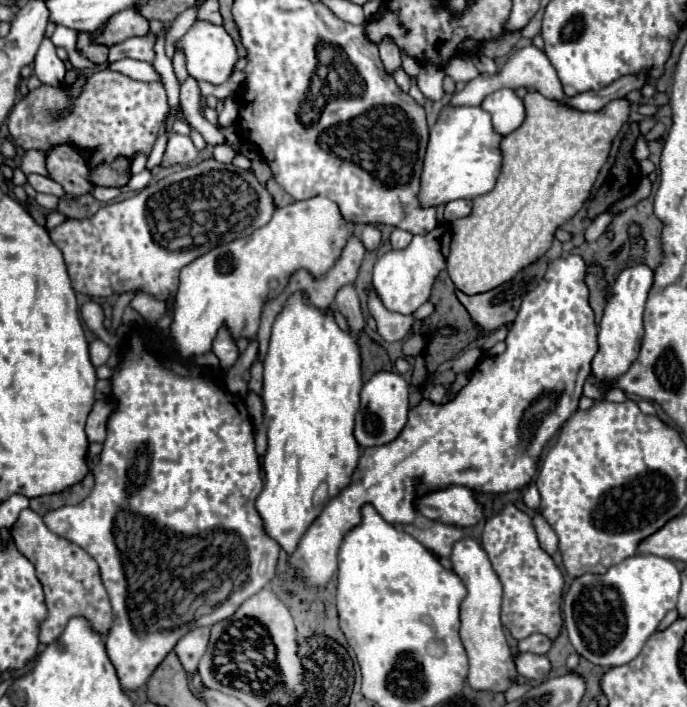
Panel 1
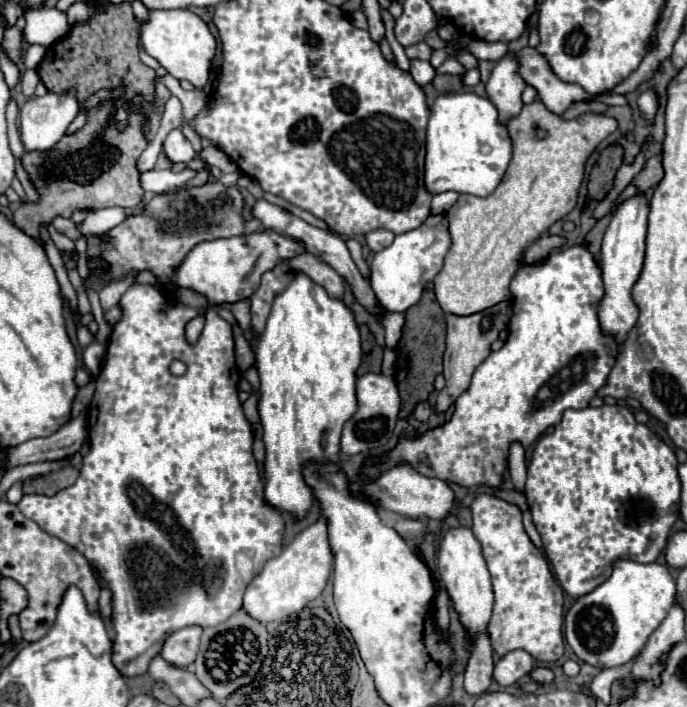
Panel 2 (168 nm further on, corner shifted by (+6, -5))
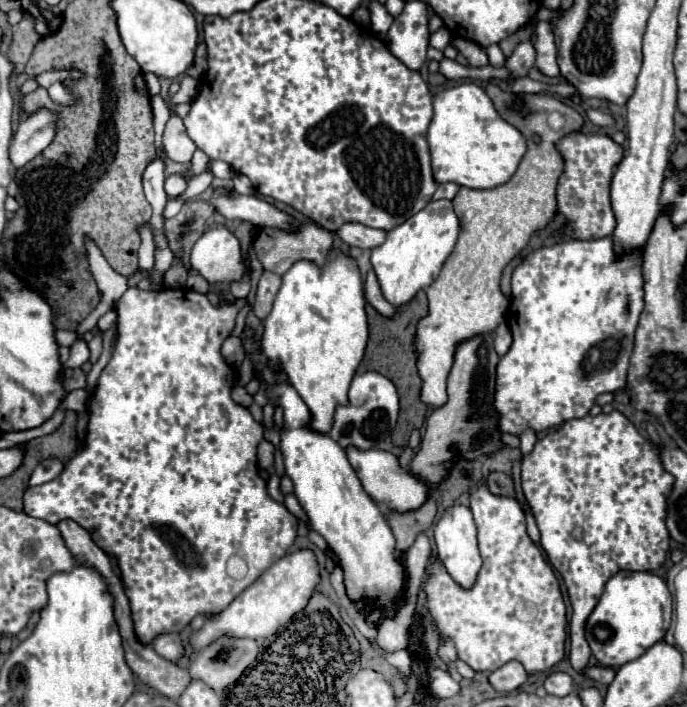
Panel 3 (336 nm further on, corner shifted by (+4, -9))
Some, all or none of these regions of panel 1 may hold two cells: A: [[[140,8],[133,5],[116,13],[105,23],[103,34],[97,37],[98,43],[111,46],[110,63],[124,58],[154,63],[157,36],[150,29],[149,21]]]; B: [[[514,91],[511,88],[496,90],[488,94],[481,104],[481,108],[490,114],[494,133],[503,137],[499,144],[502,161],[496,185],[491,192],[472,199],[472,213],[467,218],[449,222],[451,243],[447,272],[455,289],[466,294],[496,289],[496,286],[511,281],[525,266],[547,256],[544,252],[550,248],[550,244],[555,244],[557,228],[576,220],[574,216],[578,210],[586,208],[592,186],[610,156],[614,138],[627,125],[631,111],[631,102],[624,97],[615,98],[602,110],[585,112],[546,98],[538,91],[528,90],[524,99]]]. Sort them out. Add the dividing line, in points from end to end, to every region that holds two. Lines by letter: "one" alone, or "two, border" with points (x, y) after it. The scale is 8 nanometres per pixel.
A: two, border (149, 28), (143, 35), (130, 36), (110, 45)
B: two, border (523, 99), (524, 118), (521, 124), (502, 136)

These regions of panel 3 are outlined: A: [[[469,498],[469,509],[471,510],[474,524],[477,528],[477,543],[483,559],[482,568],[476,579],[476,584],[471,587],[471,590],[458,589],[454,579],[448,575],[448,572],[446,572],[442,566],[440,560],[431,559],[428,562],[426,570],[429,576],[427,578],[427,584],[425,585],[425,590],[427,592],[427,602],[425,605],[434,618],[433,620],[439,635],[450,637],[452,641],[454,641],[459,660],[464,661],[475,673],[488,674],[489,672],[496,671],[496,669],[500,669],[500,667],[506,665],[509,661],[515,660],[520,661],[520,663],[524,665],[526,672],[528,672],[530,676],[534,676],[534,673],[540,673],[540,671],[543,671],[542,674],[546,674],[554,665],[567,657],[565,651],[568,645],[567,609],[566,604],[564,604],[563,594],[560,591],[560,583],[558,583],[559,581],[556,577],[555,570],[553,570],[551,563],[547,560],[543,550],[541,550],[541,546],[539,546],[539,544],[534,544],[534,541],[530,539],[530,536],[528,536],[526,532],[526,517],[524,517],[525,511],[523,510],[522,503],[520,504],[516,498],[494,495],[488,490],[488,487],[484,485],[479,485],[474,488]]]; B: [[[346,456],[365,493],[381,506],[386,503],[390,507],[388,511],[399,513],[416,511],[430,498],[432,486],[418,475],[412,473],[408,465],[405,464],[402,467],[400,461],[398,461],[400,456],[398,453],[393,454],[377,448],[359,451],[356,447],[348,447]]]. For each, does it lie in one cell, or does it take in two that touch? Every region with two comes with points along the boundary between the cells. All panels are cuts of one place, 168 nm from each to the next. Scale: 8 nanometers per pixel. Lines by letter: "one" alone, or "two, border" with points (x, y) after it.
A: one
B: one

